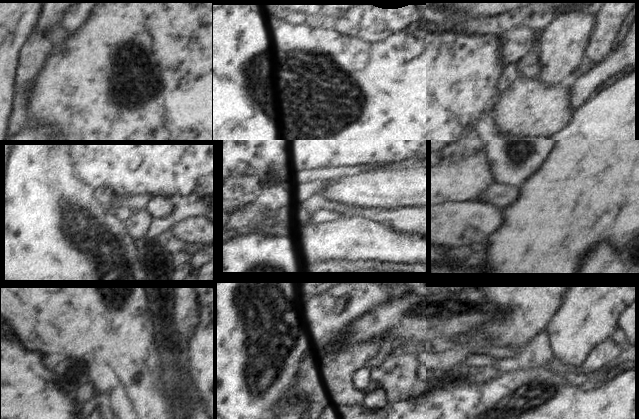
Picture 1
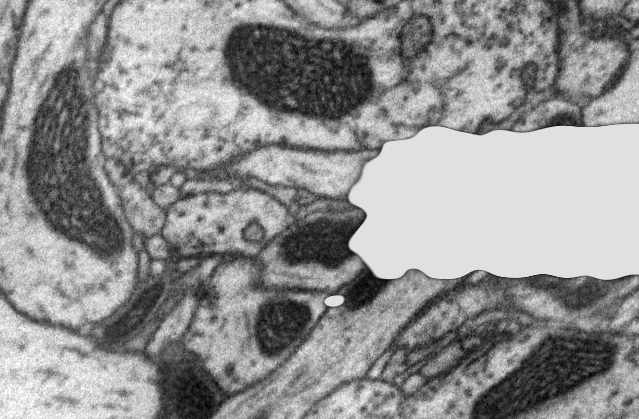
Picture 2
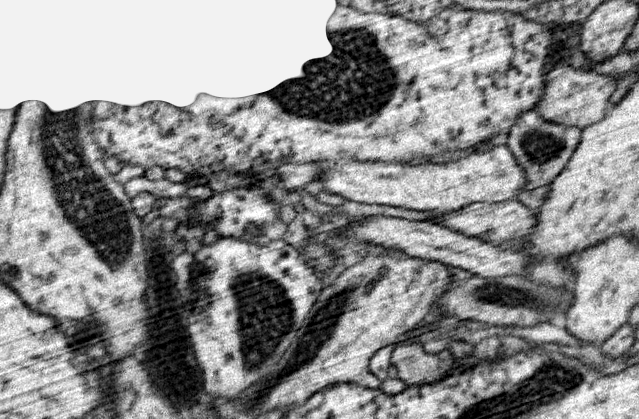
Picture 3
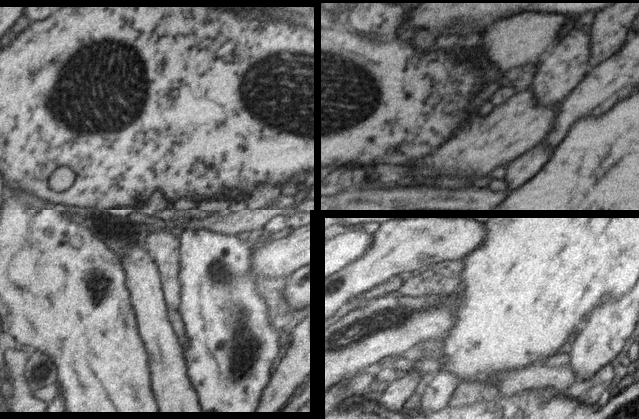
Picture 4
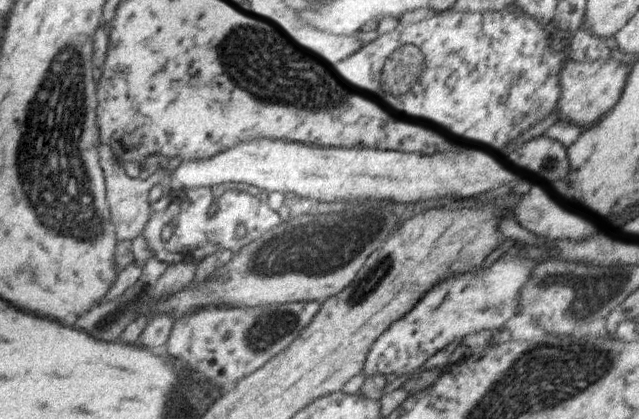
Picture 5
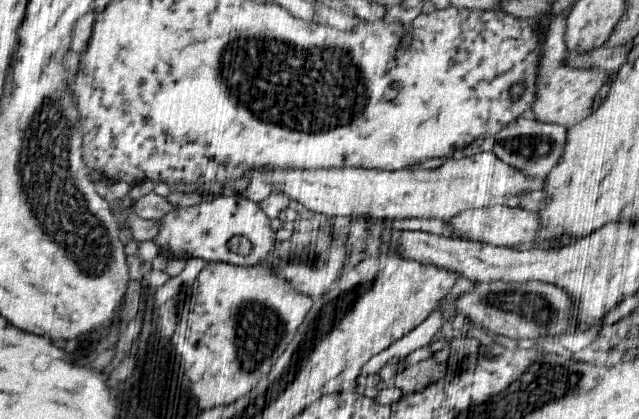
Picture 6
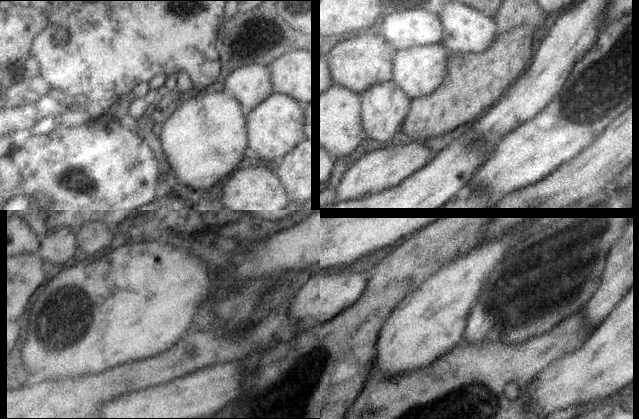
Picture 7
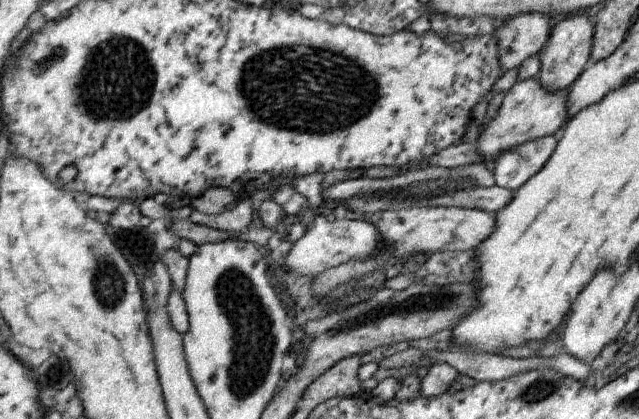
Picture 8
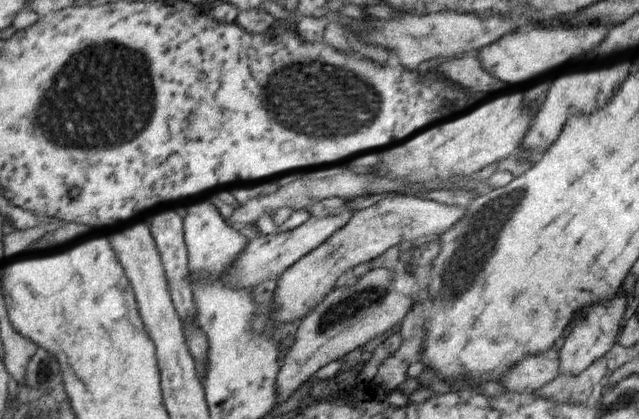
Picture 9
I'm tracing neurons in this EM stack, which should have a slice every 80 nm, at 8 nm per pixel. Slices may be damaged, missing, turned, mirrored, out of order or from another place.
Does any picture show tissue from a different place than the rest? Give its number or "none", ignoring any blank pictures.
7

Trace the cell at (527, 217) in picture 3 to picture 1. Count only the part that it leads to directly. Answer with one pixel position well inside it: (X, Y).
(456, 224)

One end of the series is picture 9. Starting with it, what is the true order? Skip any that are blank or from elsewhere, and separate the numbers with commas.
9, 4, 8, 1, 3, 6, 2, 5

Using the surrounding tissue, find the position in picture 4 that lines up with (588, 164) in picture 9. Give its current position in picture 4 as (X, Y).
(591, 172)

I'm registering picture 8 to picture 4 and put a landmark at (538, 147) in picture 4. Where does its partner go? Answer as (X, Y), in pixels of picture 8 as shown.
(537, 144)

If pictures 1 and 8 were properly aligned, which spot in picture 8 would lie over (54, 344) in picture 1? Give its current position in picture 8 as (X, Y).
(47, 337)

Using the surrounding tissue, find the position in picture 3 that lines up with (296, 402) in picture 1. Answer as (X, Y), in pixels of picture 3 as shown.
(288, 387)

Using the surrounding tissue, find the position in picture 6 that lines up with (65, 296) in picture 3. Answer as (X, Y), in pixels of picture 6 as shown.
(54, 320)

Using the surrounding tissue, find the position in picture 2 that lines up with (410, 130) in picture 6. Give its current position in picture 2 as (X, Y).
(421, 114)

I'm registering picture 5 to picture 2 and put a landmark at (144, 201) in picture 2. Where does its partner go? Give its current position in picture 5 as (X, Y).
(134, 198)

